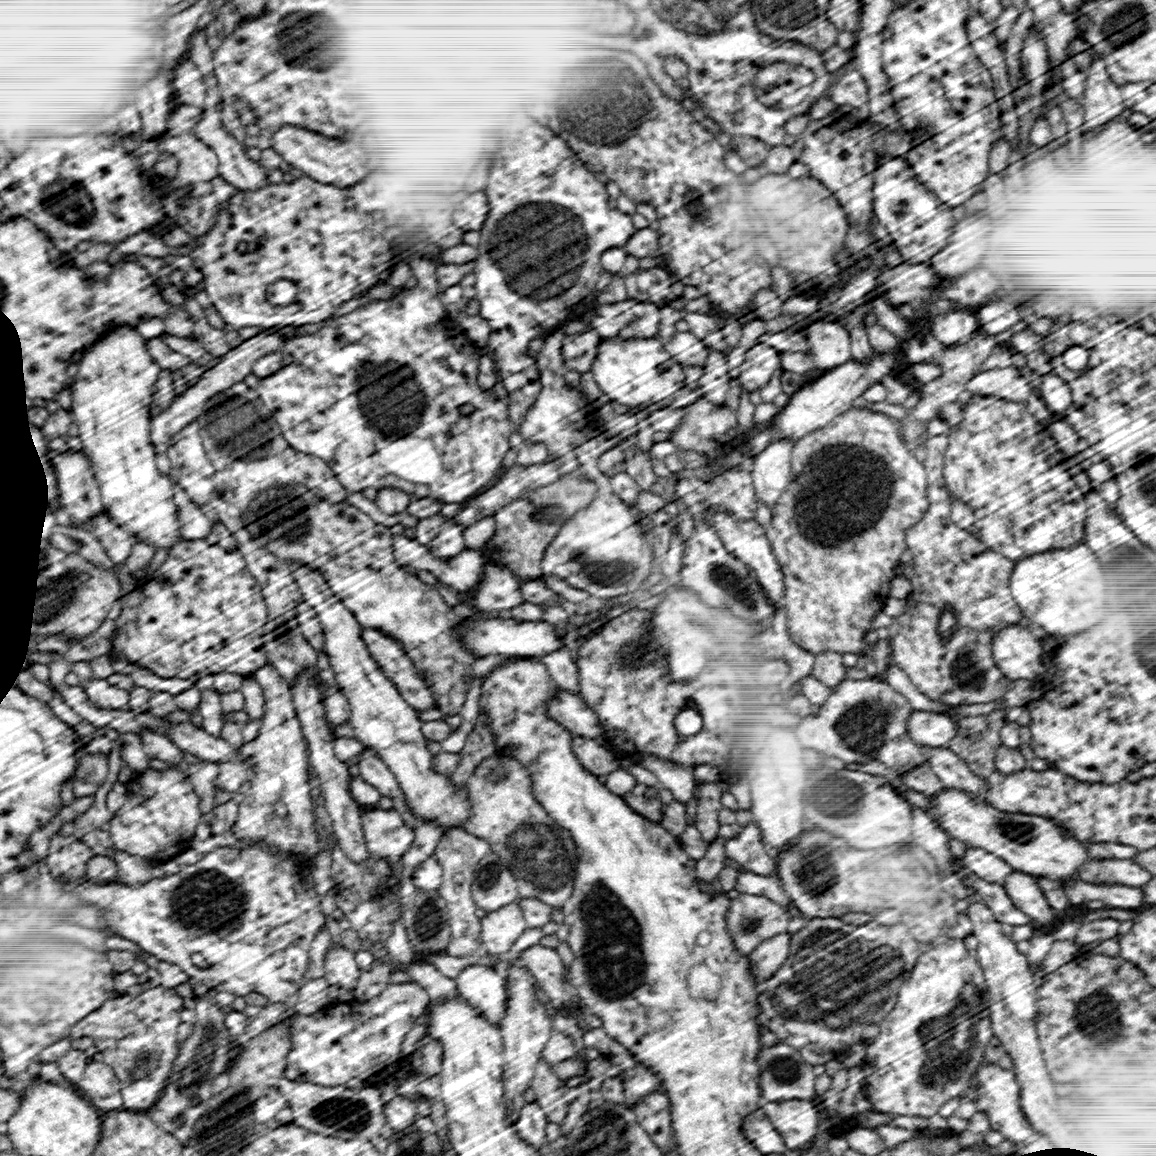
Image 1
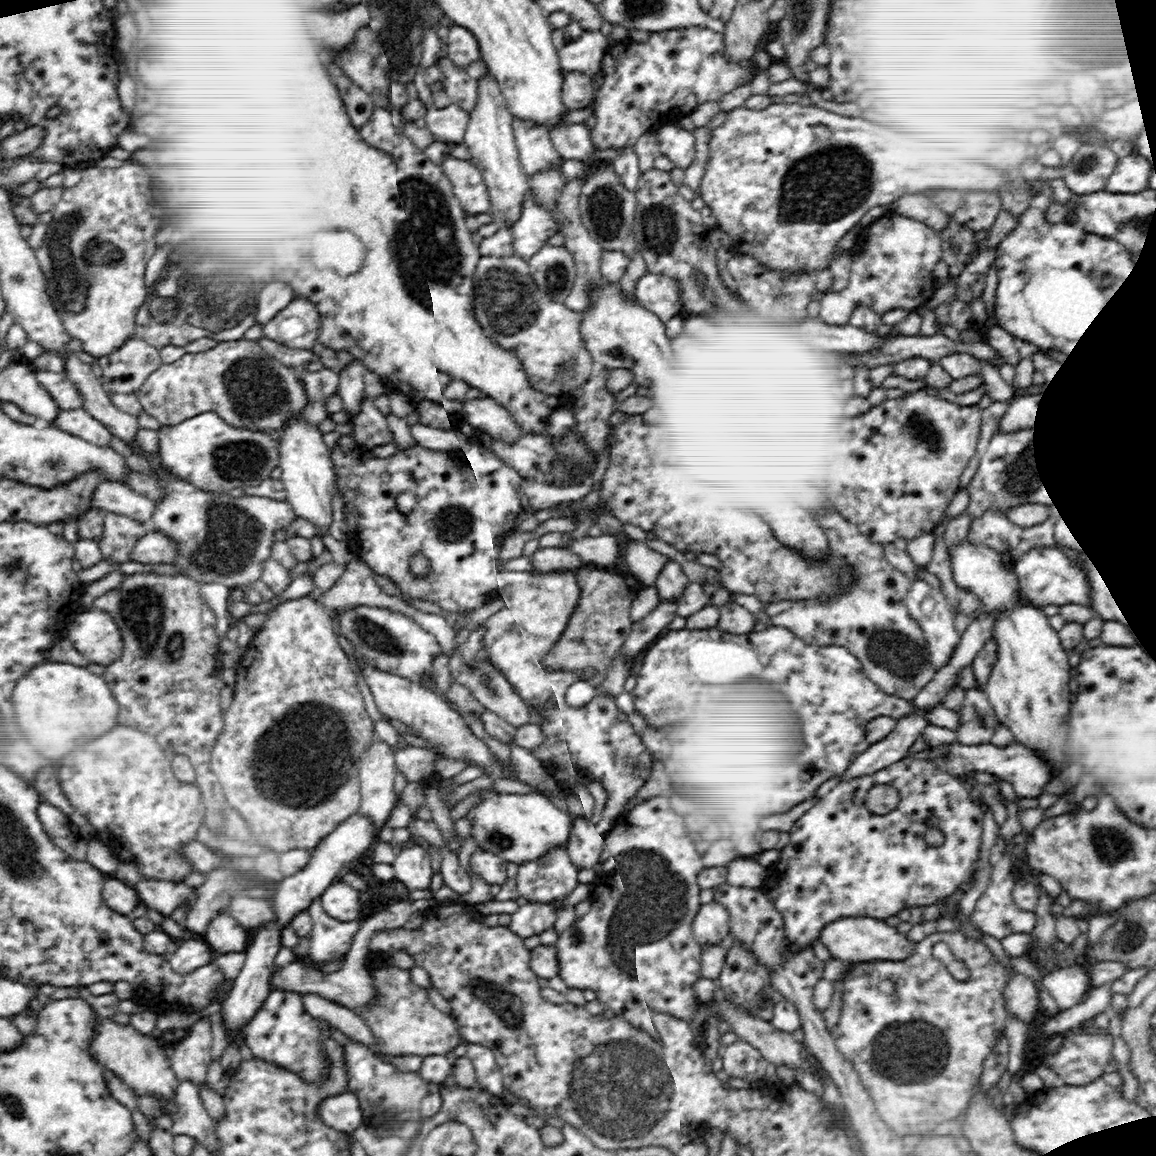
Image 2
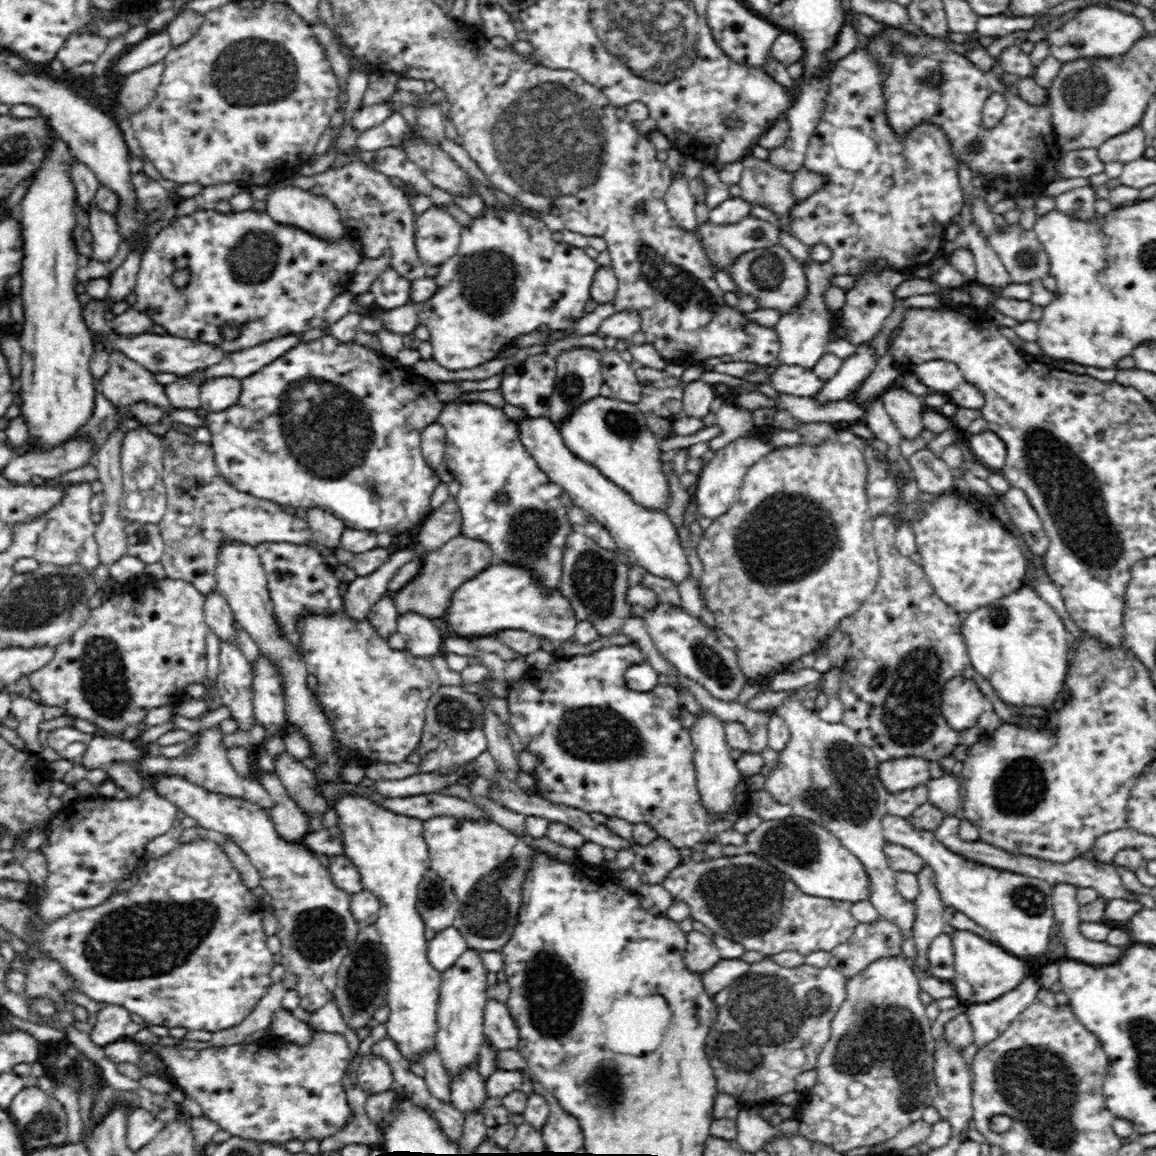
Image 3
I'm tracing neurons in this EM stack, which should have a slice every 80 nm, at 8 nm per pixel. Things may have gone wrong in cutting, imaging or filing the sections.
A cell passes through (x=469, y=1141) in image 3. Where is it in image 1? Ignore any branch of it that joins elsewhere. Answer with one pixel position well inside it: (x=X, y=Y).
(x=532, y=1125)

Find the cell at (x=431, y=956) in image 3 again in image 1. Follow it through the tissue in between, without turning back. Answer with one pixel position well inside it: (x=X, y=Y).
(x=500, y=929)

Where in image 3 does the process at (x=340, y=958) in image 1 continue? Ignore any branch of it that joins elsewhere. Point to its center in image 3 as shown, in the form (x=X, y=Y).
(x=286, y=1027)

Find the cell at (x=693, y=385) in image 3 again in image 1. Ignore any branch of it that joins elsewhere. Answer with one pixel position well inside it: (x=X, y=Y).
(x=758, y=367)

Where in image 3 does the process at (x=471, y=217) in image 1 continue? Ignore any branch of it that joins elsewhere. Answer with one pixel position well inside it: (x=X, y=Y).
(x=438, y=236)

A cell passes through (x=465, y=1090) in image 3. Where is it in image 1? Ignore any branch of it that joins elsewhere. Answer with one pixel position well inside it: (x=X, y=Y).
(x=549, y=1095)

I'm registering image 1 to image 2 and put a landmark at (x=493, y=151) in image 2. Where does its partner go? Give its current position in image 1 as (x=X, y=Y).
(x=525, y=1006)

